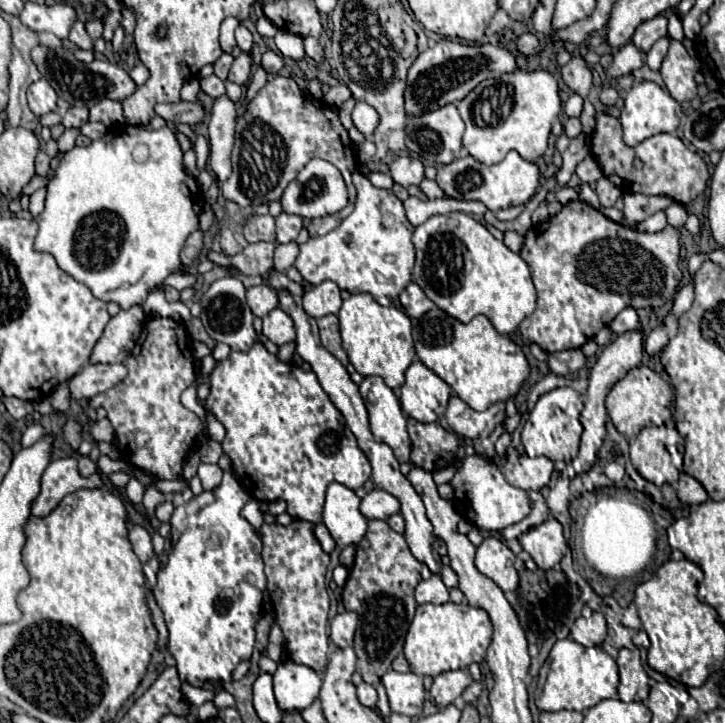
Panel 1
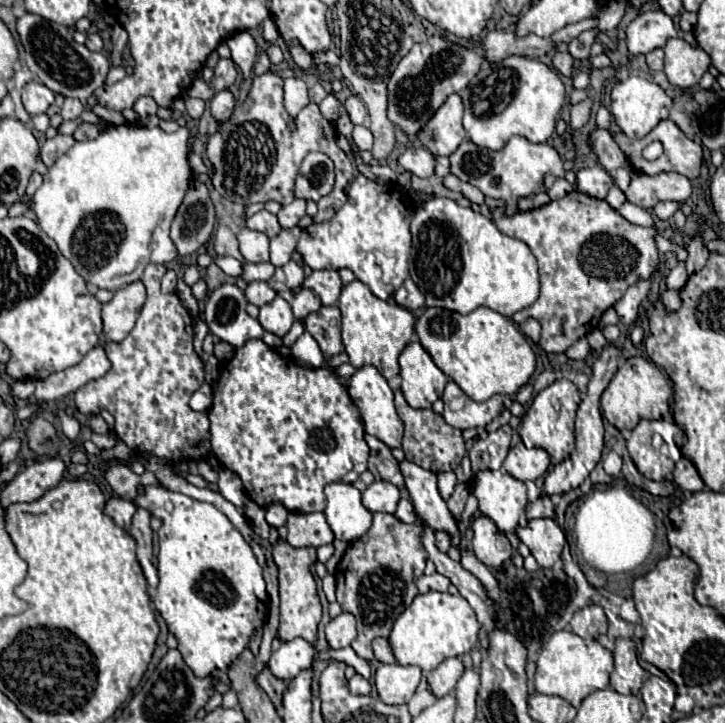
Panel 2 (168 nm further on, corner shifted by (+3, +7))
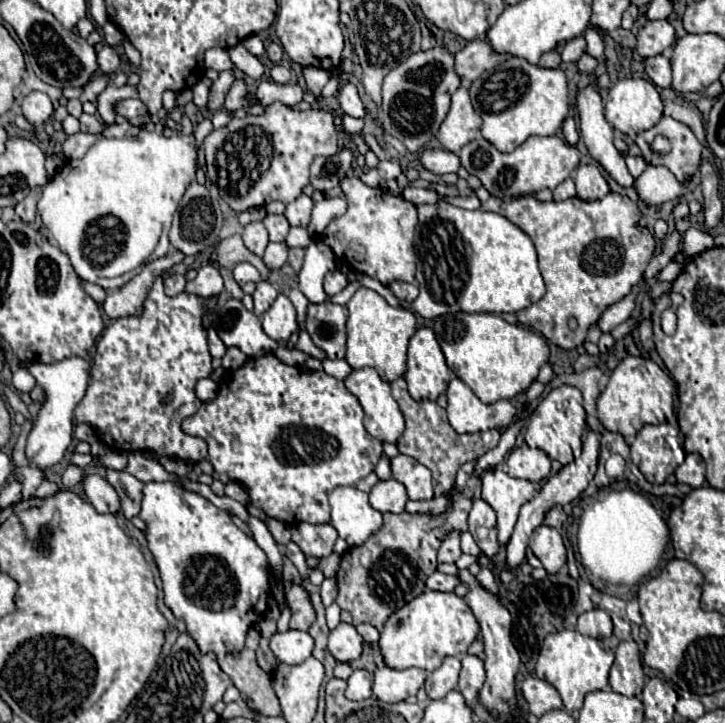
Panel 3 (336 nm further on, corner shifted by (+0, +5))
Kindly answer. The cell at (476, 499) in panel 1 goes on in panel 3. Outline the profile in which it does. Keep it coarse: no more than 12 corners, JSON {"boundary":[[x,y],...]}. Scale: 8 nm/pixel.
{"boundary":[[501,469],[481,475],[481,497],[497,513],[501,547],[513,533],[531,481]]}

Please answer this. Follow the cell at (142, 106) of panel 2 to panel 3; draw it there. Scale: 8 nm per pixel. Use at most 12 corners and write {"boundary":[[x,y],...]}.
{"boundary":[[139,99],[115,103],[115,113],[125,119],[147,115]]}

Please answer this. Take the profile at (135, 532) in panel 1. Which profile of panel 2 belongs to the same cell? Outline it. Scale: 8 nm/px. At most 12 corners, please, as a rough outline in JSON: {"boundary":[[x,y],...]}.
{"boundary":[[110,499],[104,509],[116,525],[130,531],[136,505]]}

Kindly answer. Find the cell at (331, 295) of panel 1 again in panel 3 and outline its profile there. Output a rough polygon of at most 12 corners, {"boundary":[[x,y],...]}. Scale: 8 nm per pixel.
{"boundary":[[341,269],[329,271],[323,279],[327,297],[341,293],[349,279]]}

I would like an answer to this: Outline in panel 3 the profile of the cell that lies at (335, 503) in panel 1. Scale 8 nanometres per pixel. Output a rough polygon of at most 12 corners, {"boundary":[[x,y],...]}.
{"boundary":[[355,487],[329,493],[331,525],[349,547],[383,525],[367,493]]}

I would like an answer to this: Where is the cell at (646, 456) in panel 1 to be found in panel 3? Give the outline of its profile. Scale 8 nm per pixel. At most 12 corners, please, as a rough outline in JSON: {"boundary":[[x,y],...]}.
{"boundary":[[647,424],[631,459],[653,485],[684,462],[678,426]]}

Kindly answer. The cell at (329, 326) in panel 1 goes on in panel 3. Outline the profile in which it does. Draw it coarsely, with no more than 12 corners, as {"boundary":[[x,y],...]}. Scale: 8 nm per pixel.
{"boundary":[[309,303],[305,329],[329,359],[345,357],[347,309]]}

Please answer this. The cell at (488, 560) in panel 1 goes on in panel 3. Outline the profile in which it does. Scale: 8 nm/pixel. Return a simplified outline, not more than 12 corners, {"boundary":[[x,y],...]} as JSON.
{"boundary":[[473,499],[469,531],[487,557],[499,551],[495,511]]}

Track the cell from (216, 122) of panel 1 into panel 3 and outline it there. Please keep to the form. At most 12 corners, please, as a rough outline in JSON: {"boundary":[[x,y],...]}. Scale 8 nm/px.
{"boundary":[[243,79],[231,85],[225,107],[237,111],[247,105],[249,91]]}

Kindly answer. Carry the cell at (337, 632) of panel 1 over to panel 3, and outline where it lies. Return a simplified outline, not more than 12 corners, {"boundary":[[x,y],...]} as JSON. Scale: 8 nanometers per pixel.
{"boundary":[[349,623],[329,633],[329,651],[341,661],[359,659],[363,637]]}

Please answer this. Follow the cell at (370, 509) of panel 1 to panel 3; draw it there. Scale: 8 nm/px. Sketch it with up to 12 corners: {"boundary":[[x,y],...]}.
{"boundary":[[397,479],[379,481],[369,503],[381,513],[403,513],[405,485]]}

